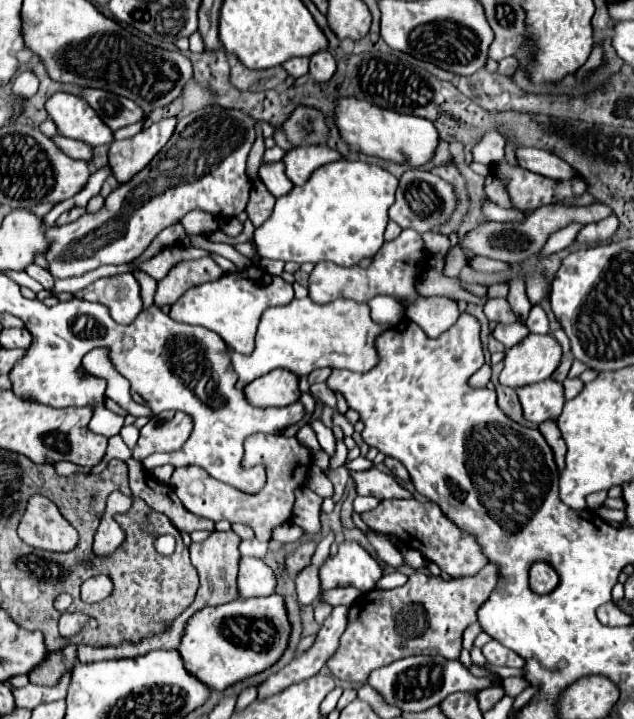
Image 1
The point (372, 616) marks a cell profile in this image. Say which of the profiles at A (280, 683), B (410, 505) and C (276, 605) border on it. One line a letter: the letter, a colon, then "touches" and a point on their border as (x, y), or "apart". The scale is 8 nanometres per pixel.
A: touches (340, 639)
B: touches (472, 575)
C: apart

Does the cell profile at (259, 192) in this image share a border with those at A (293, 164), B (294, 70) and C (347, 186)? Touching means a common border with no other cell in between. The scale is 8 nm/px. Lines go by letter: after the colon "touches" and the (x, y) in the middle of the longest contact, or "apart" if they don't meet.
A: apart
B: apart
C: touches (270, 213)

